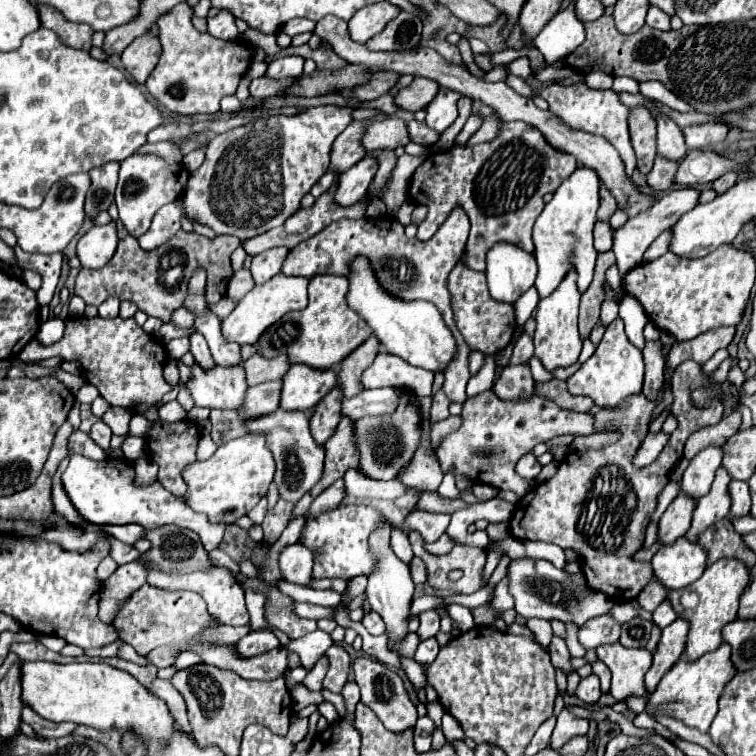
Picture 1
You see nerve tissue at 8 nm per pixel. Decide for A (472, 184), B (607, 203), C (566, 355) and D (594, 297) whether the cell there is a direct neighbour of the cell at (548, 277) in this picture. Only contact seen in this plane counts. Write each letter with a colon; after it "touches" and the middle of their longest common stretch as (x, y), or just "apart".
A: touches (532, 229)
B: touches (599, 201)
C: touches (563, 279)
D: touches (593, 273)

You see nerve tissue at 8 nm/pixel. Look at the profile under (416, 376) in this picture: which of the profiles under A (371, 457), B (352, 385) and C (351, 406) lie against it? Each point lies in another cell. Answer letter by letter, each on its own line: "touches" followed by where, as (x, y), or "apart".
A: touches (409, 391)
B: touches (366, 368)
C: touches (384, 387)

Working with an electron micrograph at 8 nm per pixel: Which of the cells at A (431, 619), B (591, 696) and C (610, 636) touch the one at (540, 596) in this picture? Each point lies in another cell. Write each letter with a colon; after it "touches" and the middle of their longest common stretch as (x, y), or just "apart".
A: apart
B: apart
C: touches (592, 617)

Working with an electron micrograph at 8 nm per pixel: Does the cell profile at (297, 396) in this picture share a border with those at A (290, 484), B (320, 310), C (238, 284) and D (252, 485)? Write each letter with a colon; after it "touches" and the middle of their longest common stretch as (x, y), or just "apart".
A: touches (292, 410)
B: touches (313, 367)
C: apart
D: apart

